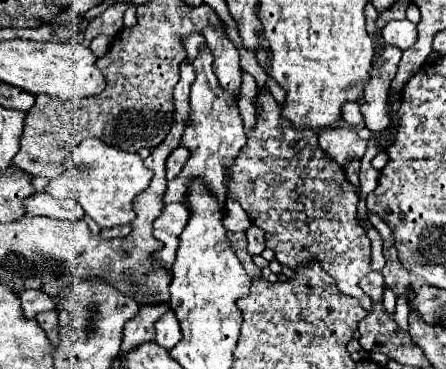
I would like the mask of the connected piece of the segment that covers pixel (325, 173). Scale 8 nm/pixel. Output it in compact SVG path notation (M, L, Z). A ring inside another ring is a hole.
M267 87L261 89L261 91L257 93L257 97L255 97L255 117L257 117L257 123L255 123L253 131L247 133L247 137L249 137L249 139L247 139L247 145L241 149L241 153L235 157L235 161L227 167L227 197L229 197L229 199L235 199L235 201L245 209L245 213L249 215L251 223L265 231L265 245L267 245L267 249L273 249L273 251L275 251L277 261L279 261L283 267L287 267L287 269L291 269L291 271L297 271L297 269L307 267L311 261L317 261L317 263L321 265L321 269L323 269L325 273L329 273L329 275L337 281L337 287L339 287L345 295L351 295L351 297L359 299L361 305L363 305L365 309L369 309L369 307L371 307L371 299L363 293L363 289L359 287L359 281L369 273L371 241L367 239L363 227L359 227L359 223L357 223L357 203L359 203L359 195L357 195L355 187L347 181L343 167L339 167L339 165L319 147L319 143L317 143L317 133L315 133L315 131L297 131L297 129L293 127L293 123L281 115L281 107L279 107L279 103L273 99L273 95L269 93Z

